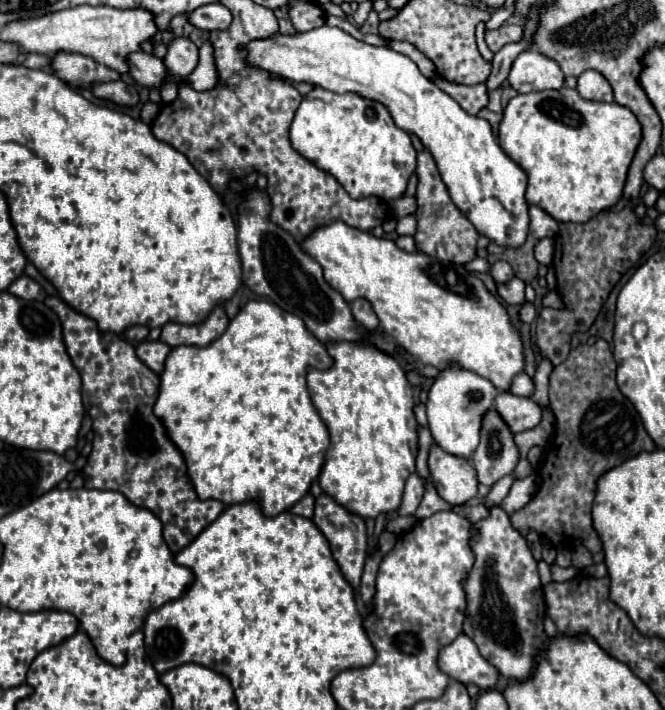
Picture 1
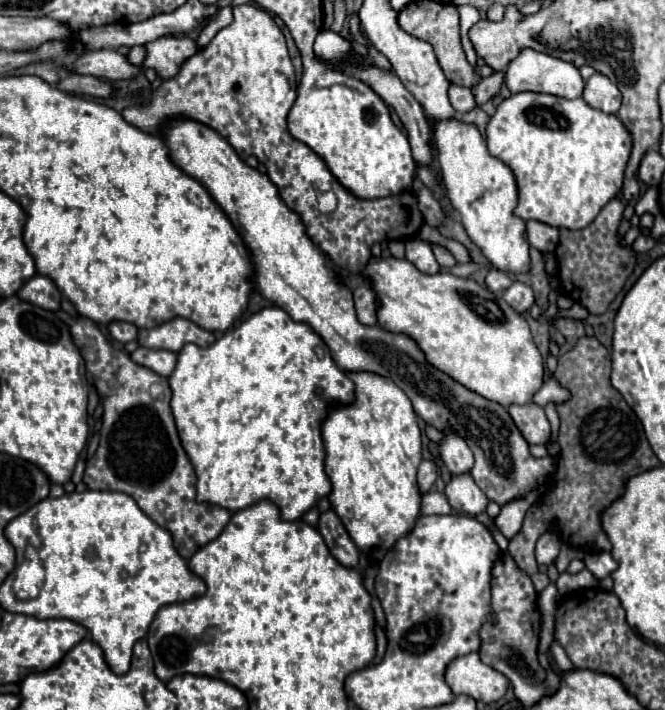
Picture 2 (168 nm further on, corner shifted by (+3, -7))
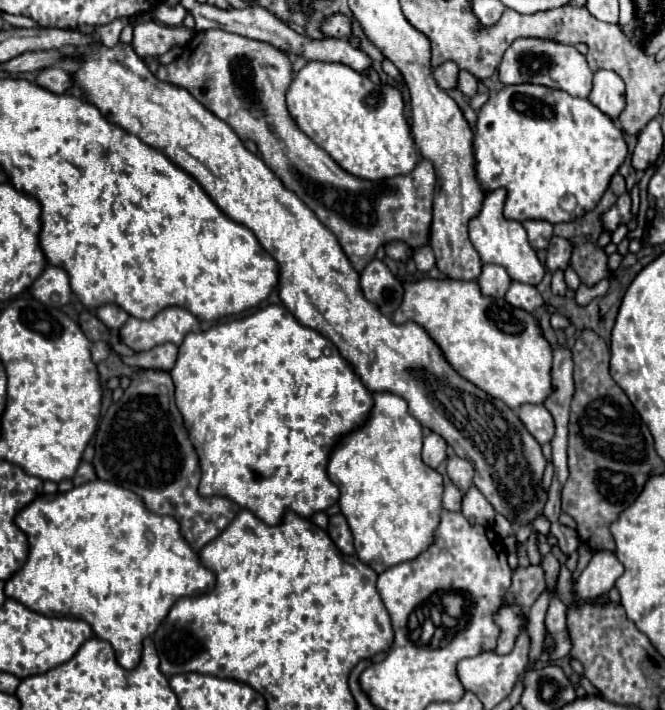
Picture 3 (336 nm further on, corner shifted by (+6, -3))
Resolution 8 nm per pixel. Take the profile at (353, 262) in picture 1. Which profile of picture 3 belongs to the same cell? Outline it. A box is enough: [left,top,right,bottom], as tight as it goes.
[392,278,552,408]

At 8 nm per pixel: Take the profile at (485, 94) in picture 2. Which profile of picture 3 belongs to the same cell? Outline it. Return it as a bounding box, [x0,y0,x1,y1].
[458,70,478,98]

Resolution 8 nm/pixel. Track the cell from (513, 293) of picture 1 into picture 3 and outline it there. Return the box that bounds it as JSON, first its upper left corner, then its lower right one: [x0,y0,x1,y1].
[506,282,542,312]

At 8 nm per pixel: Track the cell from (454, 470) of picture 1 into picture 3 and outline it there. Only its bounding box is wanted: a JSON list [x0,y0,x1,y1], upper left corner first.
[462,486,494,526]

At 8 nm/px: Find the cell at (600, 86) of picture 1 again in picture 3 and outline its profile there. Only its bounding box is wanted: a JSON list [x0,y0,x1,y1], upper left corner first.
[588,70,624,122]

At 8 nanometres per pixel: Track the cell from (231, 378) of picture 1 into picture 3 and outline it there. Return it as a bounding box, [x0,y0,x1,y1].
[170,304,372,524]

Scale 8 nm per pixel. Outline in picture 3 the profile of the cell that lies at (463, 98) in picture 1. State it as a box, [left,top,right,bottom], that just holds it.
[434,62,458,90]

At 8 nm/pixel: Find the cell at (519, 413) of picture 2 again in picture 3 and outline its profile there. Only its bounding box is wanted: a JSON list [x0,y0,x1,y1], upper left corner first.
[518,404,554,444]

